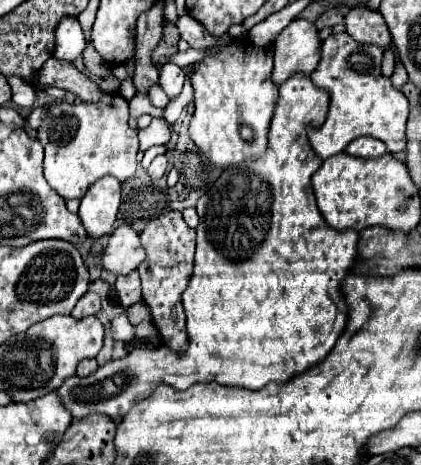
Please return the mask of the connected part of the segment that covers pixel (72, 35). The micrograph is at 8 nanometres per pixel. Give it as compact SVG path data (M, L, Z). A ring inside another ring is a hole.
M65 18L57 28L59 30L57 30L55 56L67 62L75 62L85 50L85 36L77 18L69 18L69 20Z

